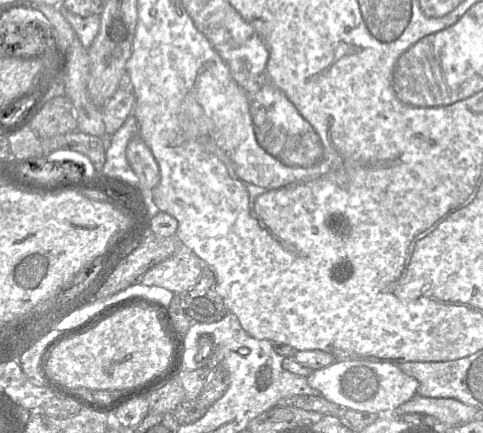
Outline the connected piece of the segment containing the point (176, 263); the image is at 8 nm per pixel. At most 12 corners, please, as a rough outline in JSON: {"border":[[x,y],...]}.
{"border":[[180,248],[140,277],[140,284],[184,294],[203,261]]}

